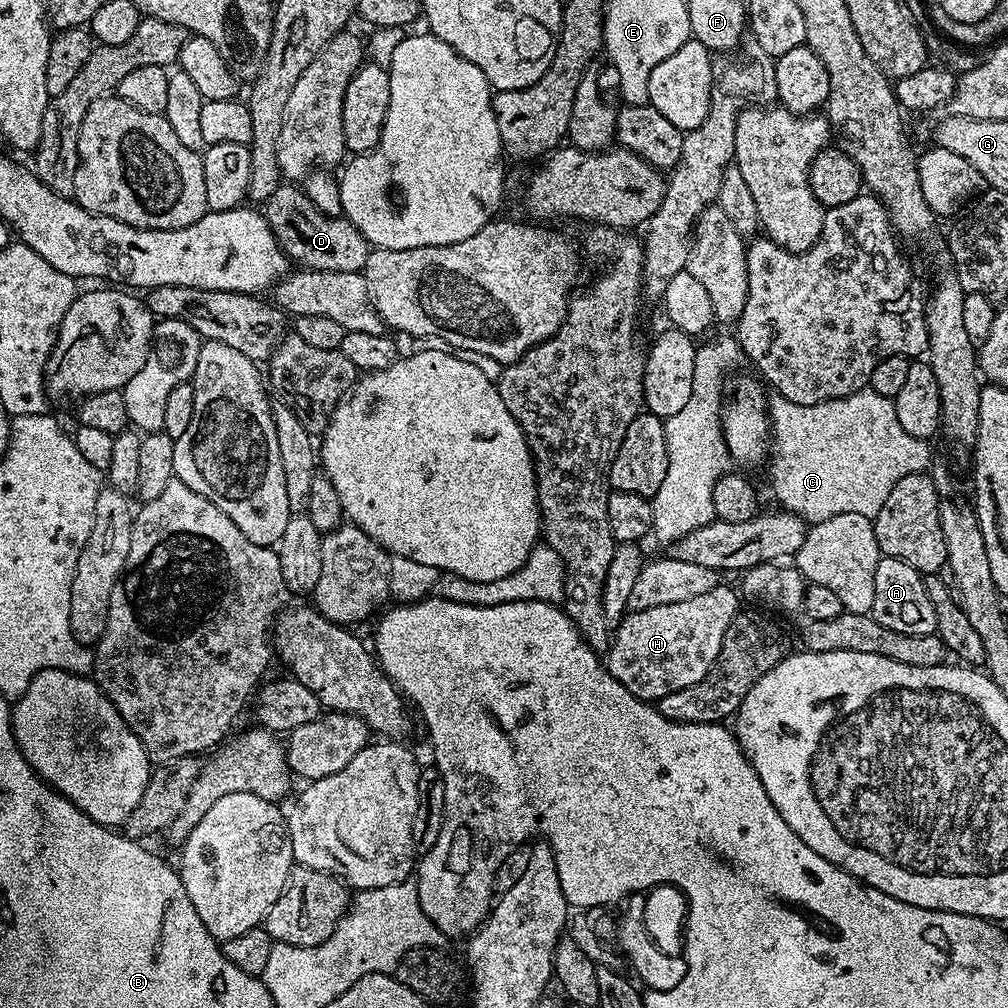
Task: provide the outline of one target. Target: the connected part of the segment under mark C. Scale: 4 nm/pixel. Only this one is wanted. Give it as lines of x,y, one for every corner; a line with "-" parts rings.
861,388
846,398
802,406
786,398
773,395
768,409
770,419
770,455
767,457
768,476
772,479
772,492
780,499
779,507
785,512
798,514
809,525
834,518
834,514
862,514
875,518
882,510
882,502
890,490
906,474
927,473
934,457
929,441
919,440
898,423
896,402
891,396
874,394
872,388

